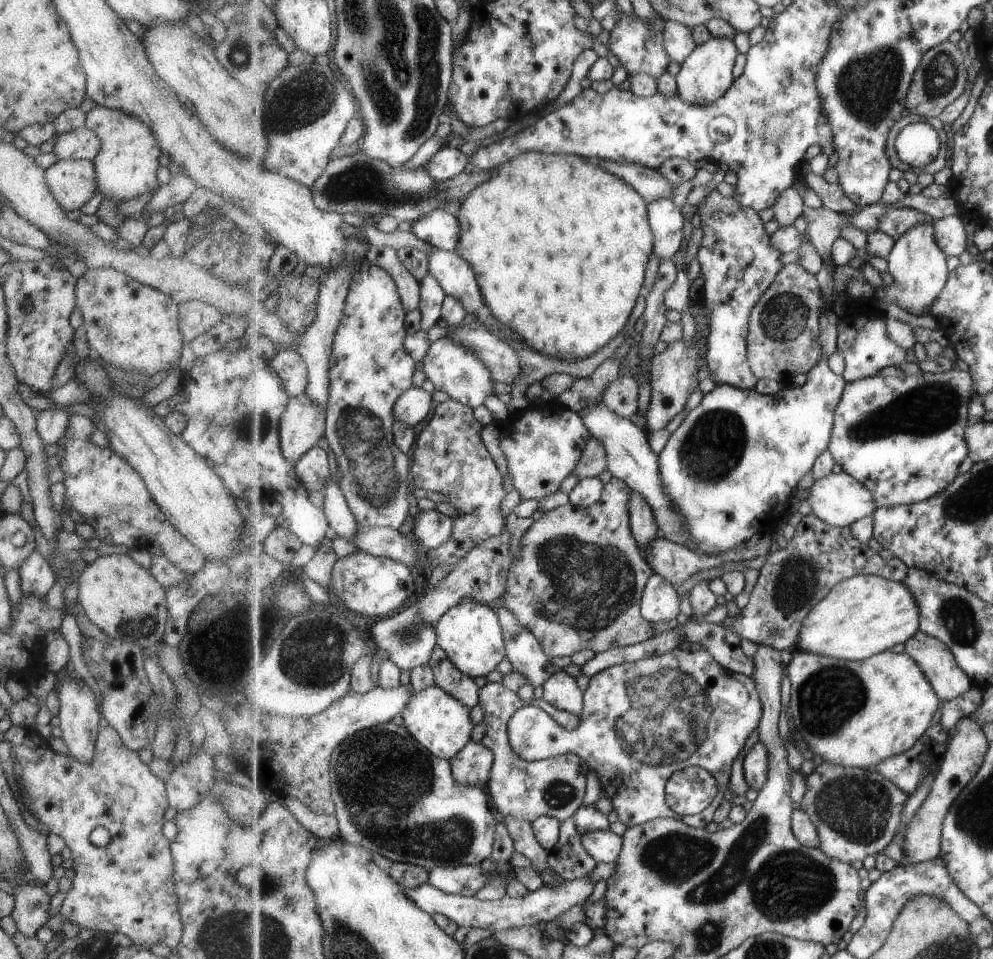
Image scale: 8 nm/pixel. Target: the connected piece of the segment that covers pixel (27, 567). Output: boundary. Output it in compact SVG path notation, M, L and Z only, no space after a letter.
M36 548L23 560L23 564L18 568L18 575L22 594L40 599L44 598L56 581L50 566L39 555Z

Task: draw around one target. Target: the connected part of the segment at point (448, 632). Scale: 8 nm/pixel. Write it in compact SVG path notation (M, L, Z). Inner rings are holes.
M473 599L465 600L443 615L435 627L438 646L445 649L451 662L471 678L487 676L507 656L506 642L496 605L484 605Z

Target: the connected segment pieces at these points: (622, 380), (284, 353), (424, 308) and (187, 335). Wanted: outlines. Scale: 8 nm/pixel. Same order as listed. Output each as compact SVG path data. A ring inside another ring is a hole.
M632 375L617 377L604 390L603 402L623 418L636 417L640 410L640 384Z
M283 348L272 358L273 368L286 384L290 397L306 392L309 384L309 369L307 361L296 350Z
M430 270L420 285L421 328L427 331L442 320L442 308L448 295Z
M189 301L178 304L178 329L186 345L196 336L209 330L223 316L217 308L201 301Z

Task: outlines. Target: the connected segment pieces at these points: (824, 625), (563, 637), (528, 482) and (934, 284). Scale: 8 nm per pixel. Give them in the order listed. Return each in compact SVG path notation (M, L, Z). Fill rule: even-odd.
M857 575L842 580L810 612L793 651L862 661L893 648L899 642L906 643L920 630L920 620L921 605L905 583L875 575Z
M613 476L610 481L604 485L604 489L599 501L589 506L589 508L578 507L569 502L563 507L557 507L539 520L534 522L527 532L521 537L519 559L517 562L510 562L506 592L503 594L502 602L518 618L518 621L527 627L539 639L544 651L549 656L573 656L579 650L585 648L591 649L596 653L603 654L611 648L630 647L637 643L649 640L657 636L654 623L648 621L642 615L642 598L646 591L646 584L649 579L656 573L648 563L646 556L643 554L634 532L631 530L631 513L630 498L633 496L633 490L624 480Z
M557 400L536 406L530 404L525 410L509 414L499 425L501 448L507 456L507 468L511 472L513 487L521 499L539 500L557 492L563 480L578 467L592 437L583 417Z
M924 223L908 230L899 240L896 240L894 249L887 258L888 271L893 275L894 283L889 287L877 287L875 299L884 302L893 302L908 313L921 316L930 312L930 306L939 298L941 291L946 287L950 278L949 268L947 268L947 255L939 246L934 235L935 223Z

